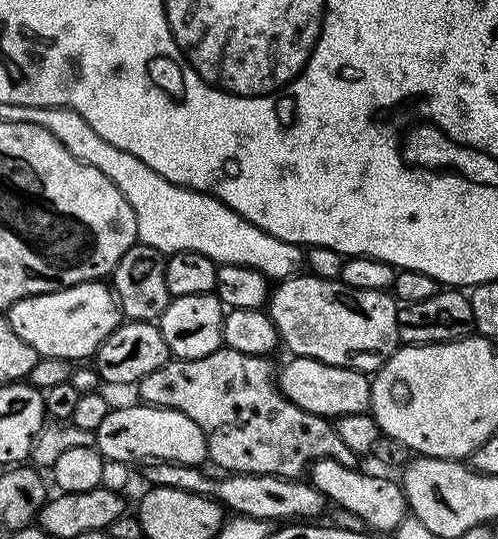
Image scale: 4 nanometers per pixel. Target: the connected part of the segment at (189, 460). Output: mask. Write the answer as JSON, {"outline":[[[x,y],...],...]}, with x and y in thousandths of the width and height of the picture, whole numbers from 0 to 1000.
{"outline":[[[271,751],[219,759],[213,779],[197,787],[191,829],[209,852],[265,861],[271,850],[293,850],[396,866],[420,855],[414,809],[382,772],[331,753]]]}

